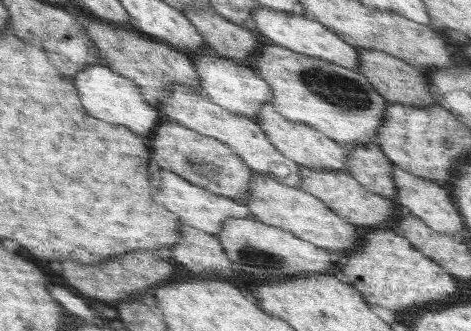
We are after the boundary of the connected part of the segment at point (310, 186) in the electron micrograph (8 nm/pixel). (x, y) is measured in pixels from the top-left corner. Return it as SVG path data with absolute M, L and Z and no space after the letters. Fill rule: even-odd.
M300 165L299 174L301 184L298 184L297 187L307 194L320 198L325 206L335 212L339 218L357 225L361 229L393 227L395 218L397 218L397 214L393 211L395 200L371 192L357 182L349 172L310 169Z

